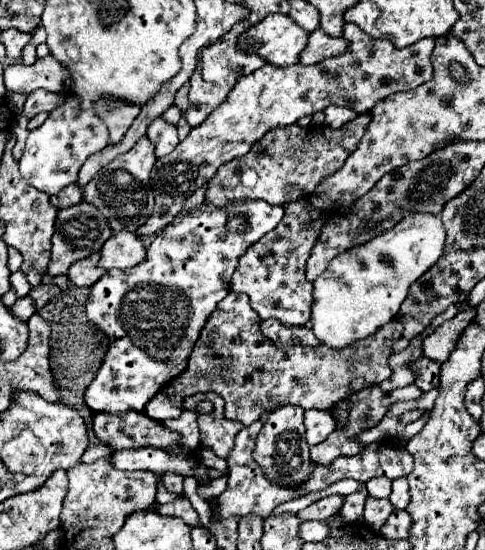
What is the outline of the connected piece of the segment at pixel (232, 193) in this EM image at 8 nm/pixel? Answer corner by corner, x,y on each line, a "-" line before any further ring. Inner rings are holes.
361,114
359,118
343,124
341,128
331,126
309,126
301,128
299,124
291,124
285,128
269,130
255,146
251,154
243,158
235,158
223,164
215,178
207,184
205,202
215,206
225,206
227,200
265,200
269,204
285,204
293,200
301,200
309,196
317,184
339,170
347,156
357,148
361,142
367,126
371,122
369,114

